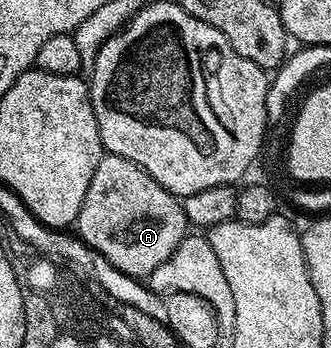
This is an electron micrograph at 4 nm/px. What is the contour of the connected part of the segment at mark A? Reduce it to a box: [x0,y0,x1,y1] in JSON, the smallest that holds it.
[74,153,189,279]

